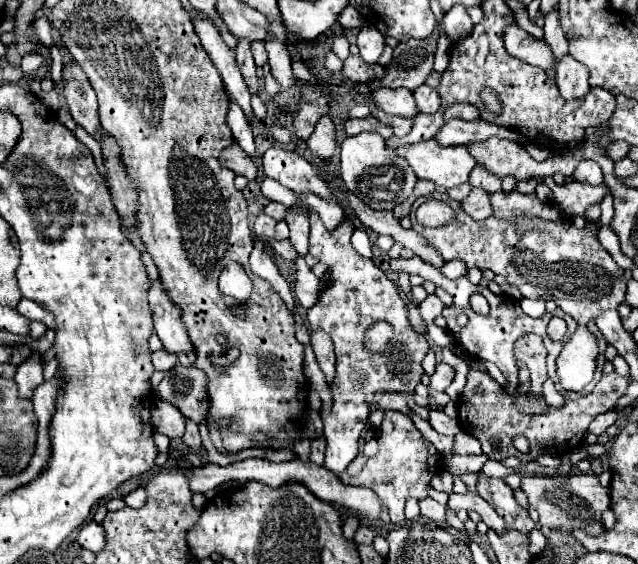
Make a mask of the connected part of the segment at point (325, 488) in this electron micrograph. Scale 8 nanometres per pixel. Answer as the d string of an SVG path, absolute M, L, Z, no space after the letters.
M247 458L241 462L233 462L229 466L215 466L215 464L207 464L203 468L197 468L191 472L191 480L189 486L193 492L207 492L211 488L221 486L223 482L261 482L267 484L271 488L281 488L285 484L303 484L311 494L315 494L319 500L329 502L329 504L337 504L343 506L347 510L351 510L355 516L377 524L381 522L381 512L383 512L383 500L369 488L363 486L347 486L341 482L341 478L337 478L333 472L329 472L325 466L317 466L317 464L309 464L309 462L301 462L301 460L291 460L291 462L269 462L263 458Z

